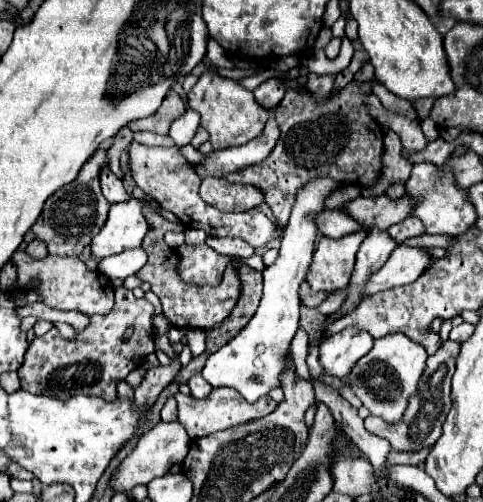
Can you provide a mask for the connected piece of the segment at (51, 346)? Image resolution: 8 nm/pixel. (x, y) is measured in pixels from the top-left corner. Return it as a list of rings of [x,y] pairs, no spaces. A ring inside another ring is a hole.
[[[117,288],[115,290],[115,306],[109,314],[105,316],[93,316],[91,324],[83,330],[77,332],[77,338],[73,342],[61,338],[57,328],[51,328],[45,336],[35,338],[33,346],[29,346],[25,354],[25,362],[19,368],[19,378],[21,378],[21,388],[31,392],[31,394],[45,394],[61,400],[69,400],[71,396],[97,396],[103,398],[105,402],[113,402],[117,398],[117,384],[135,368],[139,368],[145,360],[147,354],[155,352],[153,348],[153,326],[151,326],[151,314],[153,306],[147,300],[139,300],[133,296],[131,290],[127,288]],[[127,330],[131,330],[131,336],[125,338]]]

